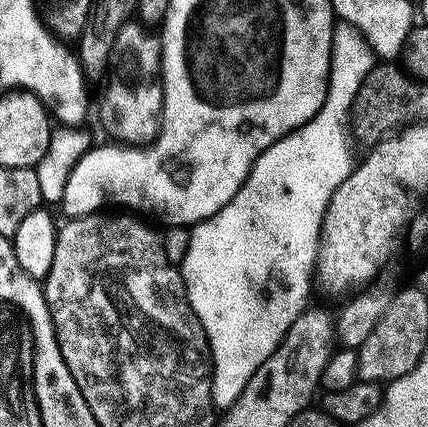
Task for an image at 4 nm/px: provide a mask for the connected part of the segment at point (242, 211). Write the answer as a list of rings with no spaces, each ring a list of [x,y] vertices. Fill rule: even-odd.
[[[337,22],[332,28],[332,59],[328,63],[328,92],[324,98],[324,104],[318,109],[318,113],[314,113],[314,117],[309,123],[303,123],[297,131],[291,131],[289,135],[282,137],[274,145],[270,145],[270,149],[266,149],[261,155],[256,156],[256,163],[252,166],[252,171],[246,177],[244,184],[238,189],[236,196],[219,213],[210,216],[209,219],[202,220],[202,222],[195,224],[191,228],[190,249],[186,253],[182,264],[182,274],[184,276],[184,288],[188,290],[188,300],[198,317],[198,321],[202,321],[202,325],[208,331],[208,344],[212,350],[213,404],[220,405],[220,403],[224,403],[223,405],[231,405],[235,403],[237,397],[242,393],[242,389],[250,381],[250,377],[254,377],[254,373],[263,365],[266,357],[270,357],[275,353],[276,348],[283,341],[288,327],[305,310],[304,301],[308,289],[308,281],[310,283],[314,275],[316,248],[319,246],[320,226],[324,220],[324,210],[328,207],[328,202],[334,193],[334,189],[338,189],[338,185],[342,185],[342,181],[346,181],[346,177],[352,172],[354,166],[352,151],[348,148],[350,135],[346,130],[345,124],[349,122],[354,97],[358,93],[358,89],[362,89],[362,85],[373,66],[374,56],[372,46],[368,44],[367,36],[363,35],[353,23]]]

